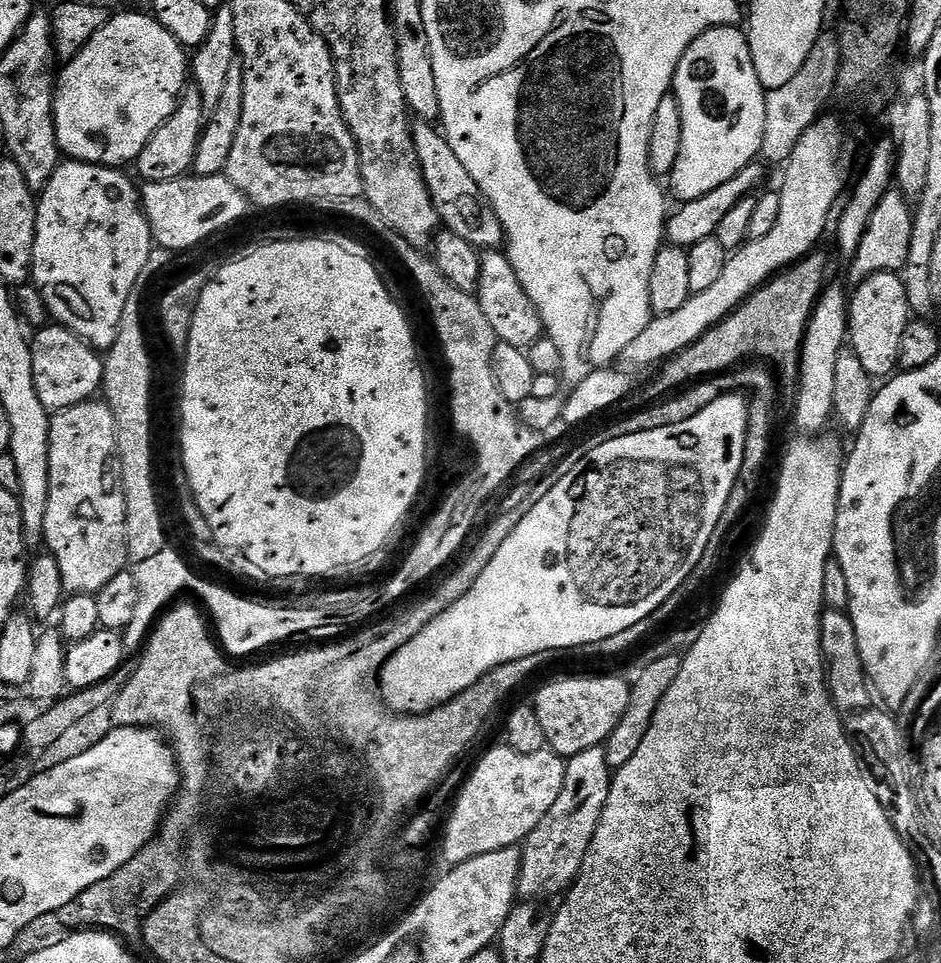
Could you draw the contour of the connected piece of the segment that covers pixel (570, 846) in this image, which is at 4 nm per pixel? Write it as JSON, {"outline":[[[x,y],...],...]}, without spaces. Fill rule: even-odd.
{"outline":[[[603,747],[582,750],[582,754],[567,757],[566,778],[558,799],[550,806],[546,818],[542,818],[522,842],[518,892],[525,901],[544,902],[547,896],[563,897],[576,883],[594,830],[598,830],[602,806],[606,806],[606,798],[610,798],[613,775]]]}

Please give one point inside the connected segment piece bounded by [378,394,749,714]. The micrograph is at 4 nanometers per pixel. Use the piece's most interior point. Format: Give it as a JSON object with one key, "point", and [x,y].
{"point":[604,548]}

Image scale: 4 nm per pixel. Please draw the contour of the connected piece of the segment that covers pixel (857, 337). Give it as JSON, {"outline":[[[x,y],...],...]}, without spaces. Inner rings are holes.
{"outline":[[[879,272],[870,278],[863,280],[861,284],[855,285],[848,307],[848,334],[850,337],[850,348],[858,354],[862,366],[873,378],[888,378],[897,371],[900,363],[900,351],[902,350],[902,334],[906,334],[906,326],[910,322],[910,309],[906,298],[906,286],[903,279],[894,272]]]}

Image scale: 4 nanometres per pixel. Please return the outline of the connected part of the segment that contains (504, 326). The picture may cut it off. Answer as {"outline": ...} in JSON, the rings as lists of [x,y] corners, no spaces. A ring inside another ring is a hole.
{"outline":[[[503,251],[480,252],[480,273],[474,295],[482,306],[482,314],[486,314],[486,322],[490,322],[491,328],[494,329],[499,343],[526,350],[545,335],[546,329],[542,318],[534,302],[530,302],[526,290],[522,290],[522,282],[518,282],[518,274],[514,274],[514,266],[510,266],[507,255]]]}

